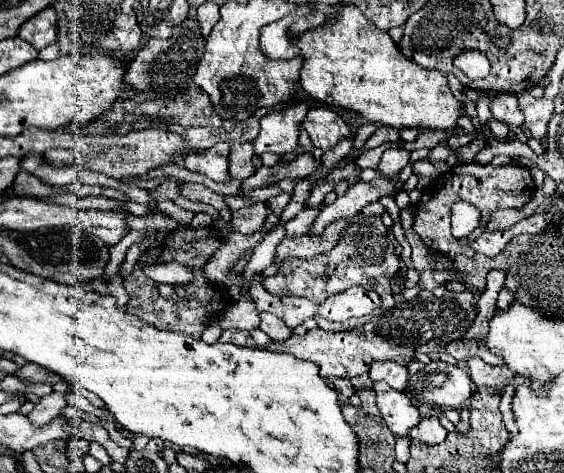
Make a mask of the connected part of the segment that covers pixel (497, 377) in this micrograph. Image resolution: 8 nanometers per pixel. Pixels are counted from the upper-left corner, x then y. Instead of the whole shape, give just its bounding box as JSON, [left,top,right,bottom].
[468,357,528,387]

